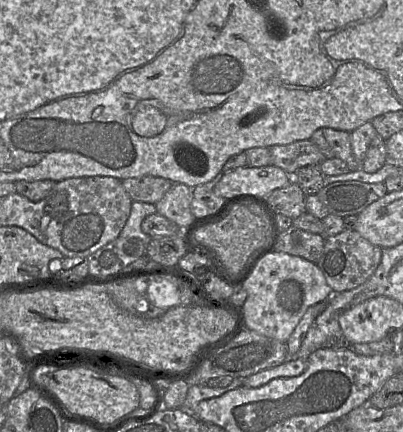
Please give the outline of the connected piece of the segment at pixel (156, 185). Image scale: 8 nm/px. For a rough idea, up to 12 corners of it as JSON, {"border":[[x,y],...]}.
{"border":[[162,177],[122,180],[133,201],[155,205],[176,183]]}

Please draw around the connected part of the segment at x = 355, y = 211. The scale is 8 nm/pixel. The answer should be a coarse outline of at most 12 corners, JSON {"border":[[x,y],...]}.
{"border":[[342,181],[316,194],[330,214],[358,215],[384,183]]}

